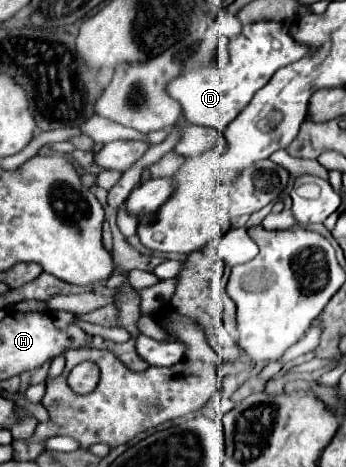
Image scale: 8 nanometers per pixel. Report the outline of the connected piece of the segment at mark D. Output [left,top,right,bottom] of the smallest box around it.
[169,21,311,131]

